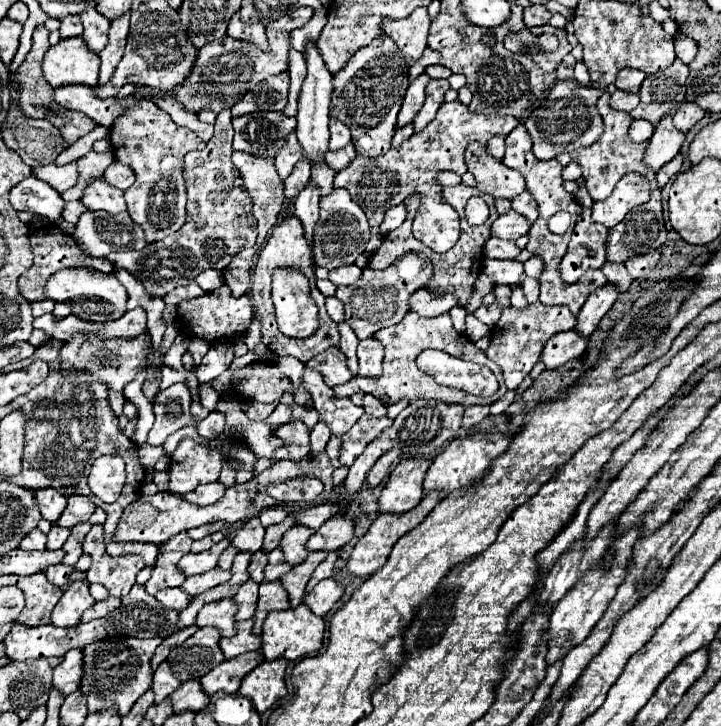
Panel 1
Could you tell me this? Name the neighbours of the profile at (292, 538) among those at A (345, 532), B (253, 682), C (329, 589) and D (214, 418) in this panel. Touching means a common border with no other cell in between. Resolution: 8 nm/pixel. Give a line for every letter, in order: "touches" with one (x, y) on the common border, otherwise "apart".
A: touches (307, 542)
B: apart
C: apart
D: apart

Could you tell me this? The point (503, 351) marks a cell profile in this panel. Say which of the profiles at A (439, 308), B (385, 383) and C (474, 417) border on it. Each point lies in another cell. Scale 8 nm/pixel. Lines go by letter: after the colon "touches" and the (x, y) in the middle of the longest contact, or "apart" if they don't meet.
A: apart
B: touches (498, 366)
C: apart

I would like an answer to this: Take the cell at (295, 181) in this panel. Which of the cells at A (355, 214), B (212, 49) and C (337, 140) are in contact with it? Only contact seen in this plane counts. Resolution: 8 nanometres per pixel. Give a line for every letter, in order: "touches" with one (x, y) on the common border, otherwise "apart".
A: apart
B: apart
C: apart

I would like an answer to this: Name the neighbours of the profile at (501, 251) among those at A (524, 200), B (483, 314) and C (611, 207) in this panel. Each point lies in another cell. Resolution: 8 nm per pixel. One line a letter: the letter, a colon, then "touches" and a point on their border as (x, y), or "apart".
A: apart
B: apart
C: apart

